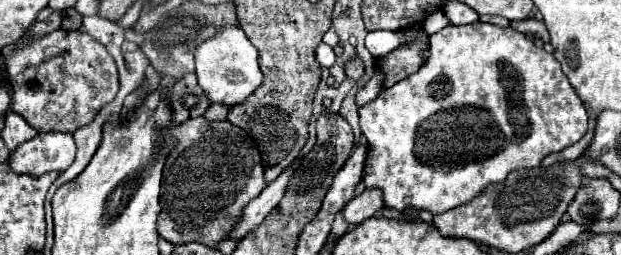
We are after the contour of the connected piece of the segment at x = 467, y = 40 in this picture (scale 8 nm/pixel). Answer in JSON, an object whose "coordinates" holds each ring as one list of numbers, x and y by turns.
{"coordinates":[[470,23,470,25,448,25,442,31,430,35,428,41,428,51,430,57,428,61,422,63,422,67,408,75,406,79,398,81,396,85,388,87,382,91,382,95,378,95,378,99,370,101,368,105,364,105,360,109,360,127,364,137,368,139,368,155,366,155,366,165,364,165,364,183,366,187,378,187,384,193,384,205,402,211,404,207,412,205,418,209,428,209,434,215,454,209,458,205,468,203,470,199,474,199,486,185,490,183,498,183,502,179,506,179,506,175,512,169,520,169,520,167,536,167,542,163,542,159,550,153,562,151,574,143,578,143,586,131,588,131,588,119,586,119,586,109,582,107,582,101,578,99,576,91,570,87,566,75,560,69,560,63,554,59,552,53,538,49,526,35,514,31,512,27,498,27,494,23]]}

